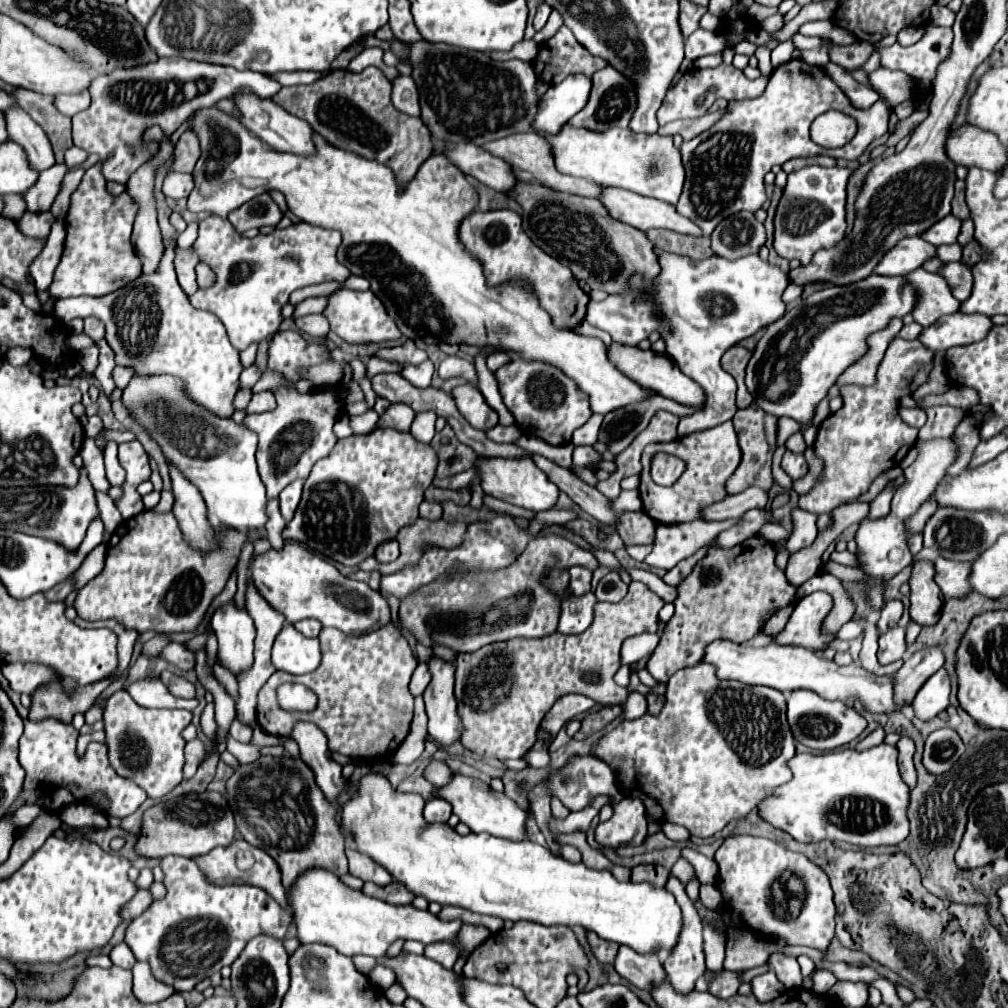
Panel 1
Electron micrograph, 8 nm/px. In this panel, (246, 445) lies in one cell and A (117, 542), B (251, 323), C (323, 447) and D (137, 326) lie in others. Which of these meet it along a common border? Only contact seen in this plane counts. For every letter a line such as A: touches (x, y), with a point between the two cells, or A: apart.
A: touches (237, 529)
B: apart
C: touches (256, 459)
D: touches (185, 392)

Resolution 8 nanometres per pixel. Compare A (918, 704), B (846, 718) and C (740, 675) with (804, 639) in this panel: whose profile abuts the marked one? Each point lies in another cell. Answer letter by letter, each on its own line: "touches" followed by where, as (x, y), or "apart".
A: apart
B: apart
C: touches (798, 646)

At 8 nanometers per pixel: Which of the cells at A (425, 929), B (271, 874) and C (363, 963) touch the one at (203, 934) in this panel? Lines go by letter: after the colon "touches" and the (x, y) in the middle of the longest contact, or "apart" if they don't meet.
A: touches (290, 917)
B: touches (238, 883)
C: apart

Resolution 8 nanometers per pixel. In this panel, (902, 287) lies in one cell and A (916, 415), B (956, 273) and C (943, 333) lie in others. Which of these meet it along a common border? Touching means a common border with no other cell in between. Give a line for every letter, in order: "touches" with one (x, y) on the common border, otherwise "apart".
A: apart
B: apart
C: apart

